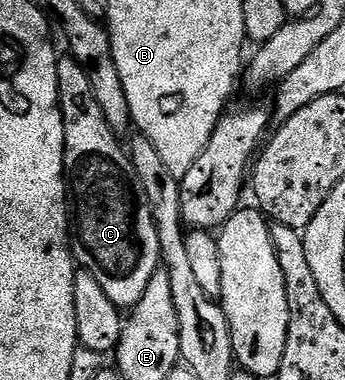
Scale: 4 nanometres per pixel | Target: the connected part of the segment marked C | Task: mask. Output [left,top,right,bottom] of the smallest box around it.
[57,57,161,309]

